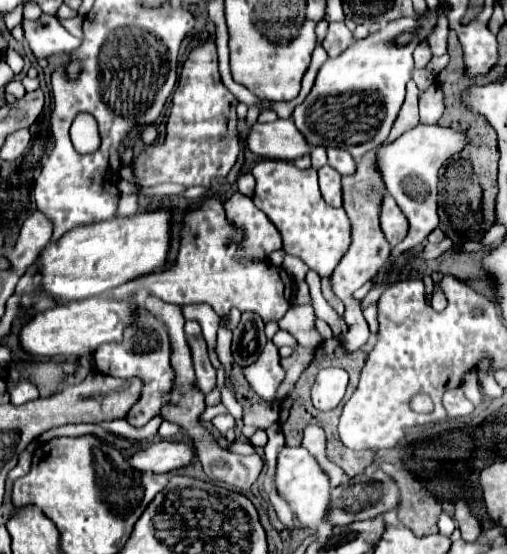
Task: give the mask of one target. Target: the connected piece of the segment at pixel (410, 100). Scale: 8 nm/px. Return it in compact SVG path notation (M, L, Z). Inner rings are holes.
M413 81L407 83L407 95L405 95L405 103L393 123L393 129L389 133L389 137L383 141L385 145L387 143L393 143L401 133L409 131L411 127L415 127L419 123L419 109L417 109L417 95L419 95L419 89Z

